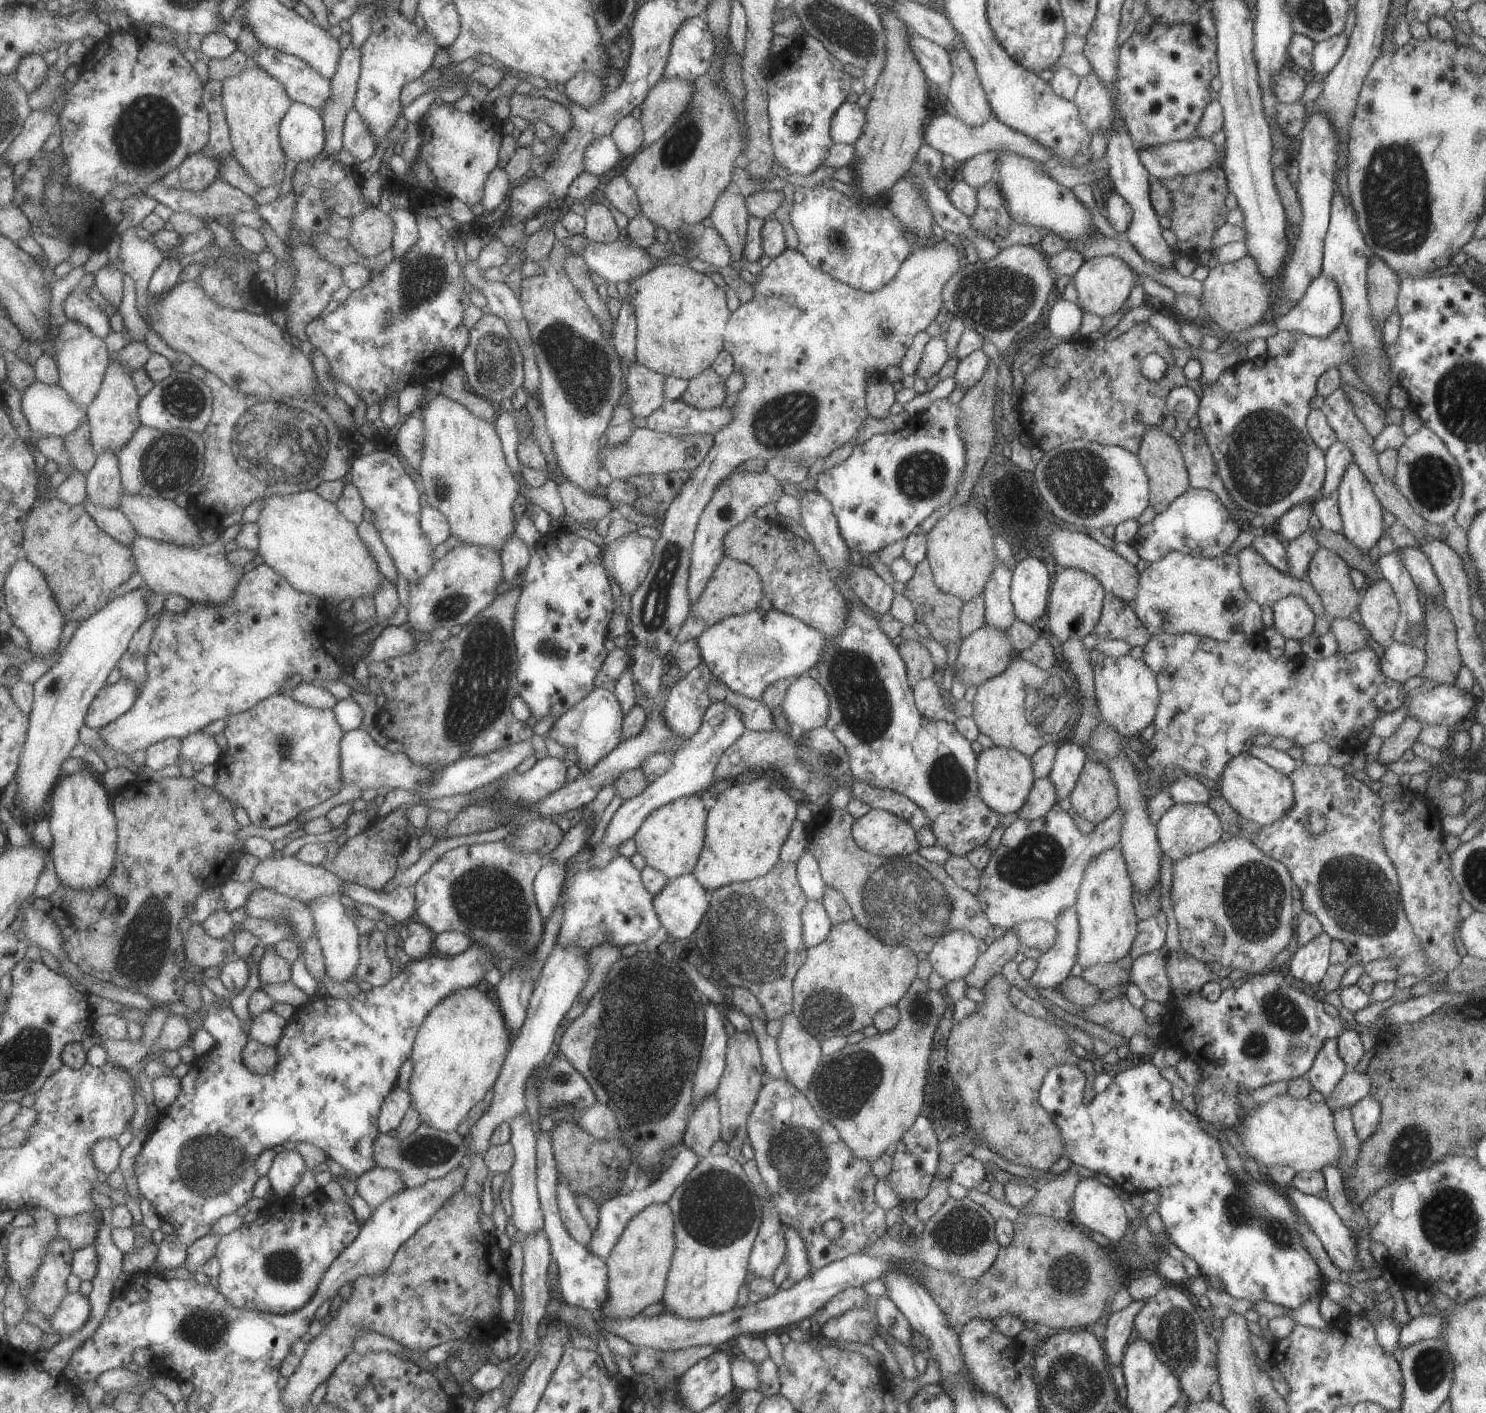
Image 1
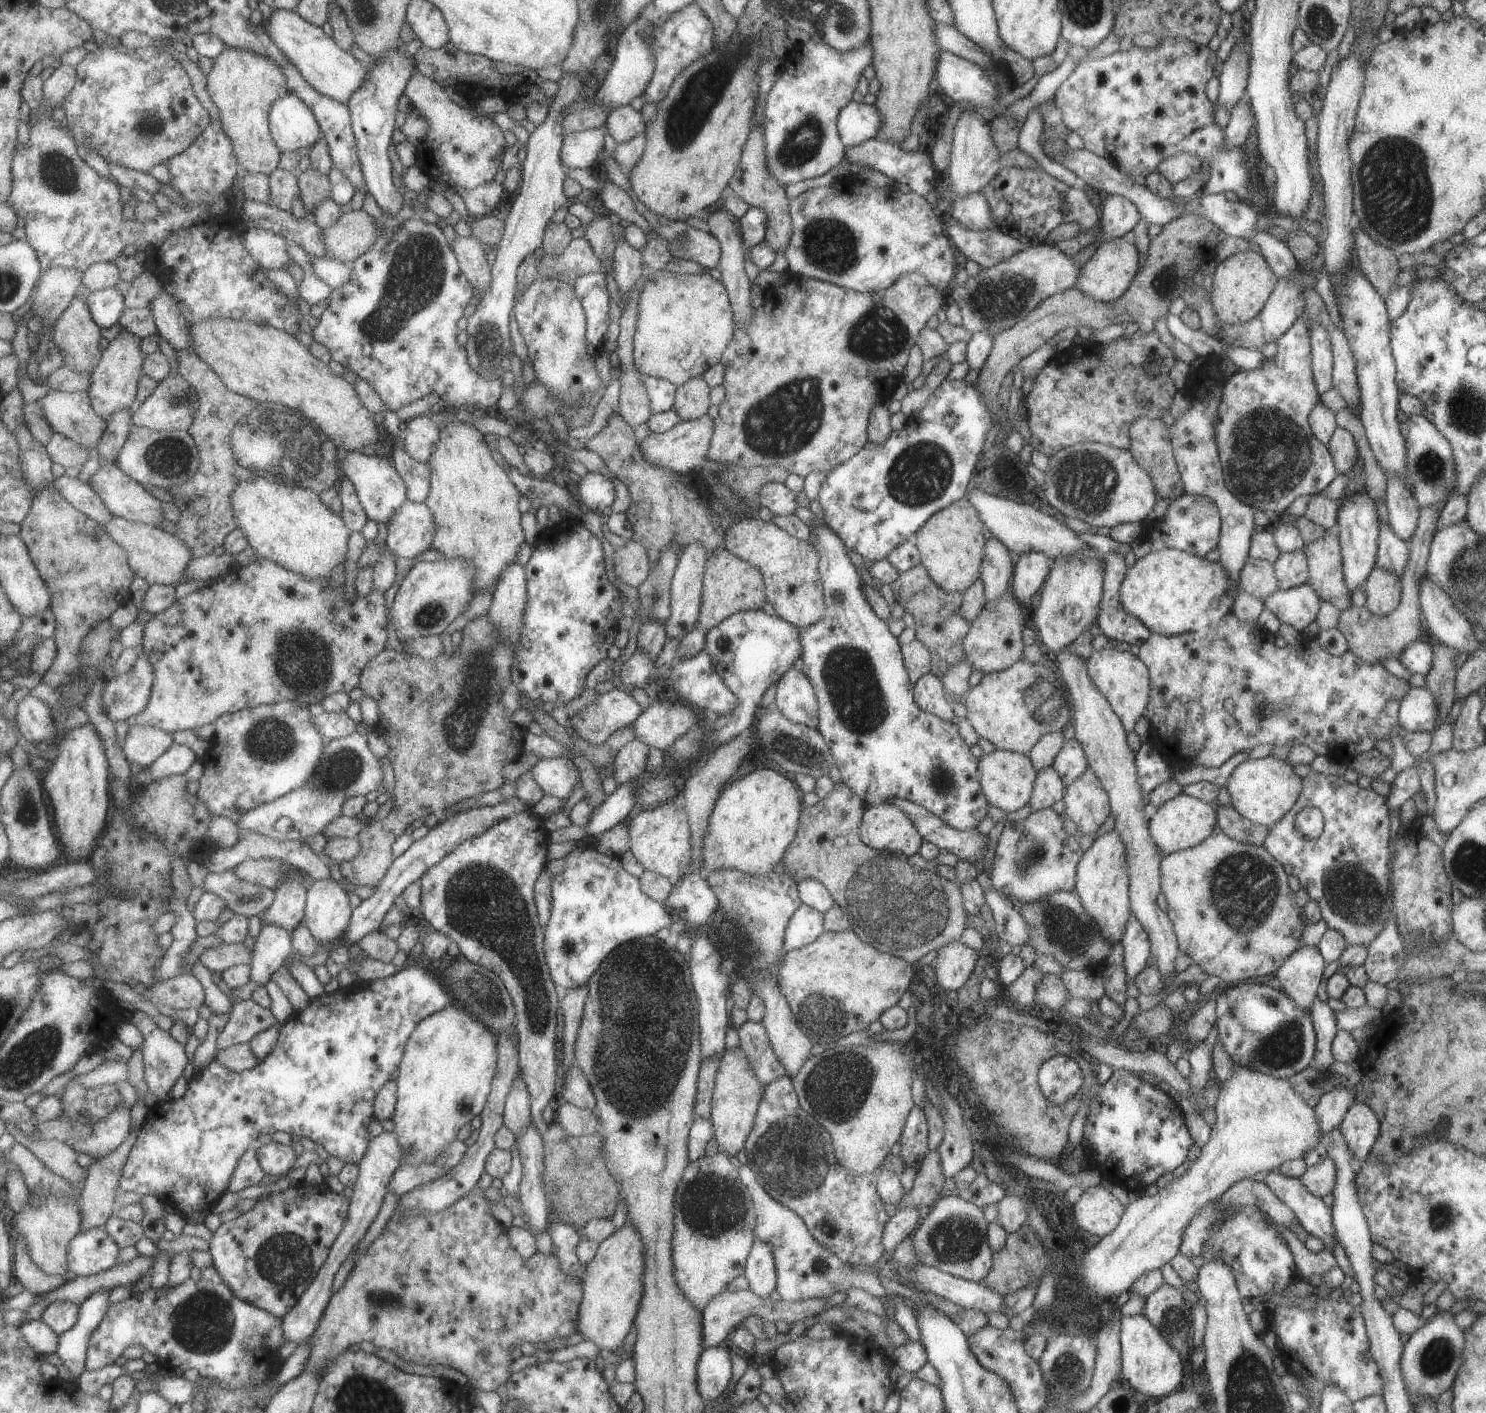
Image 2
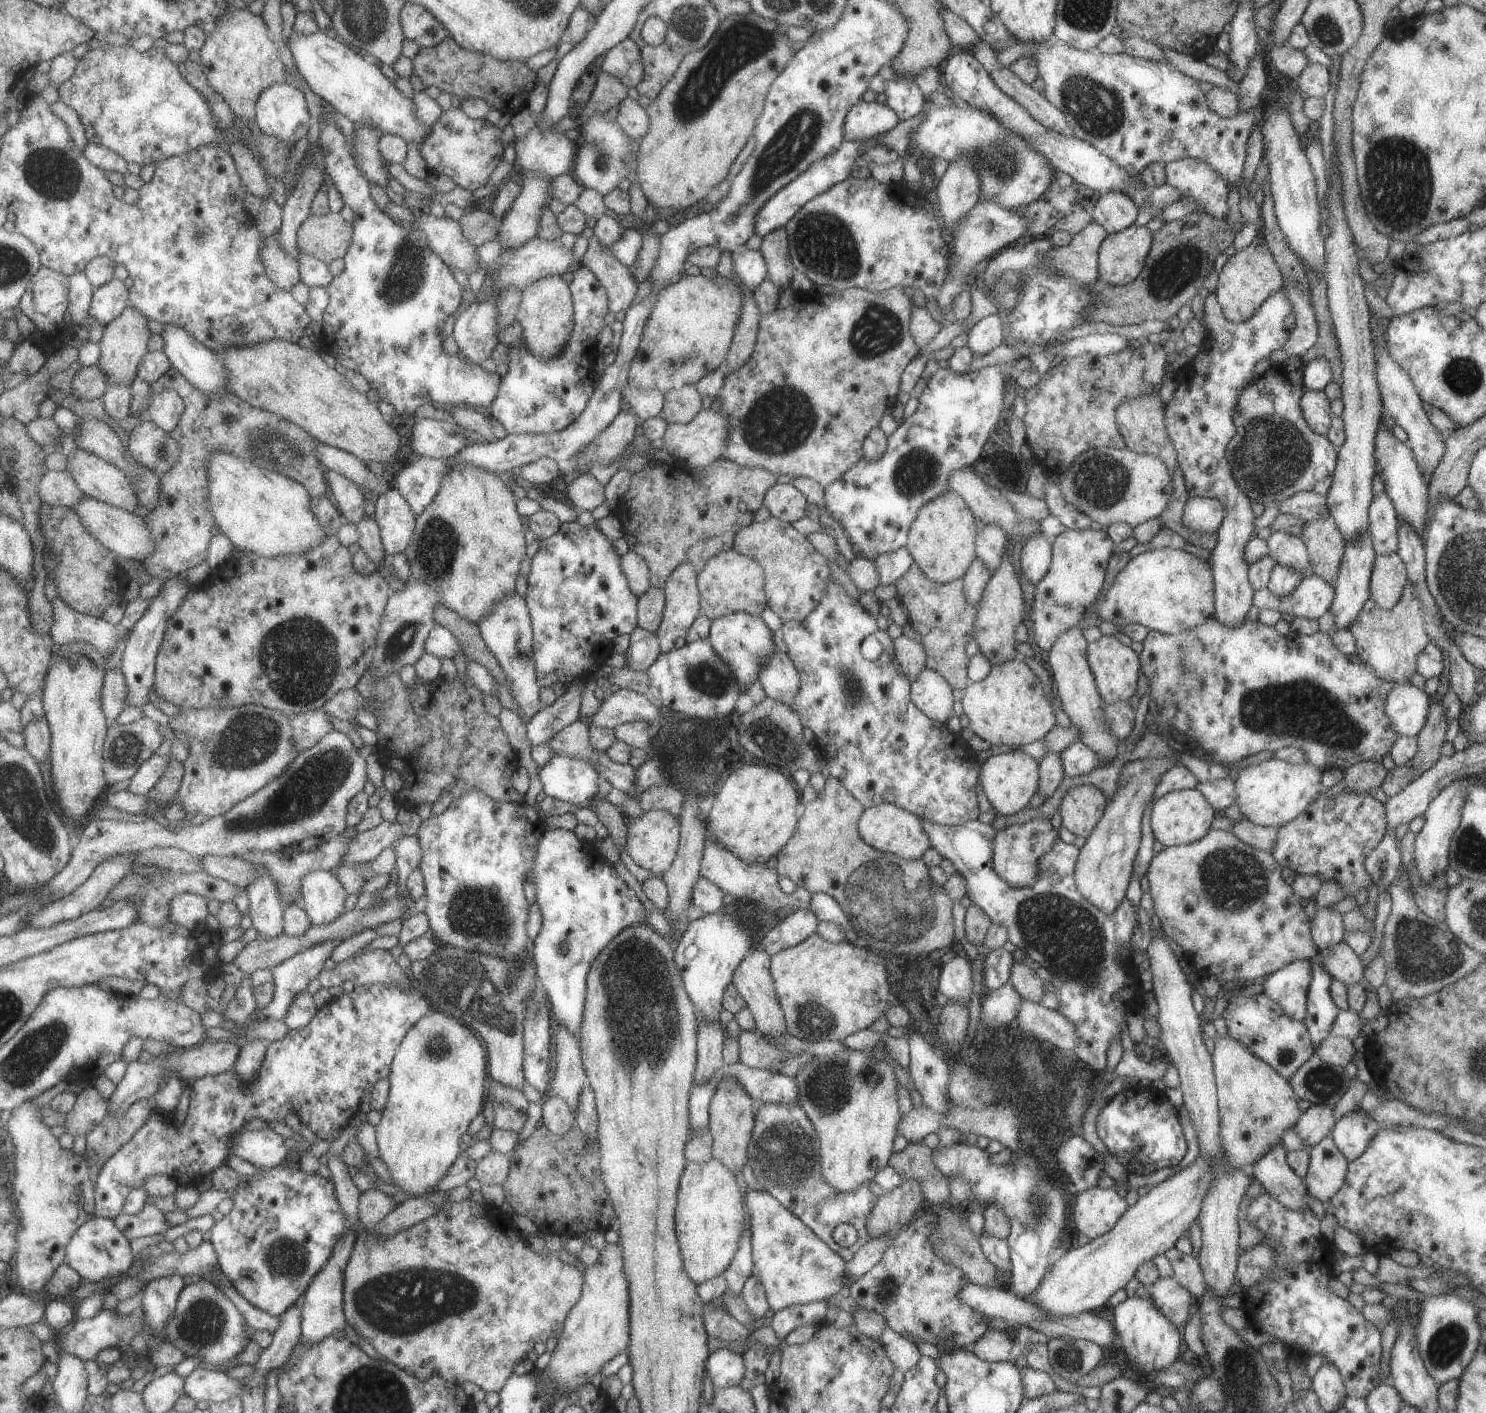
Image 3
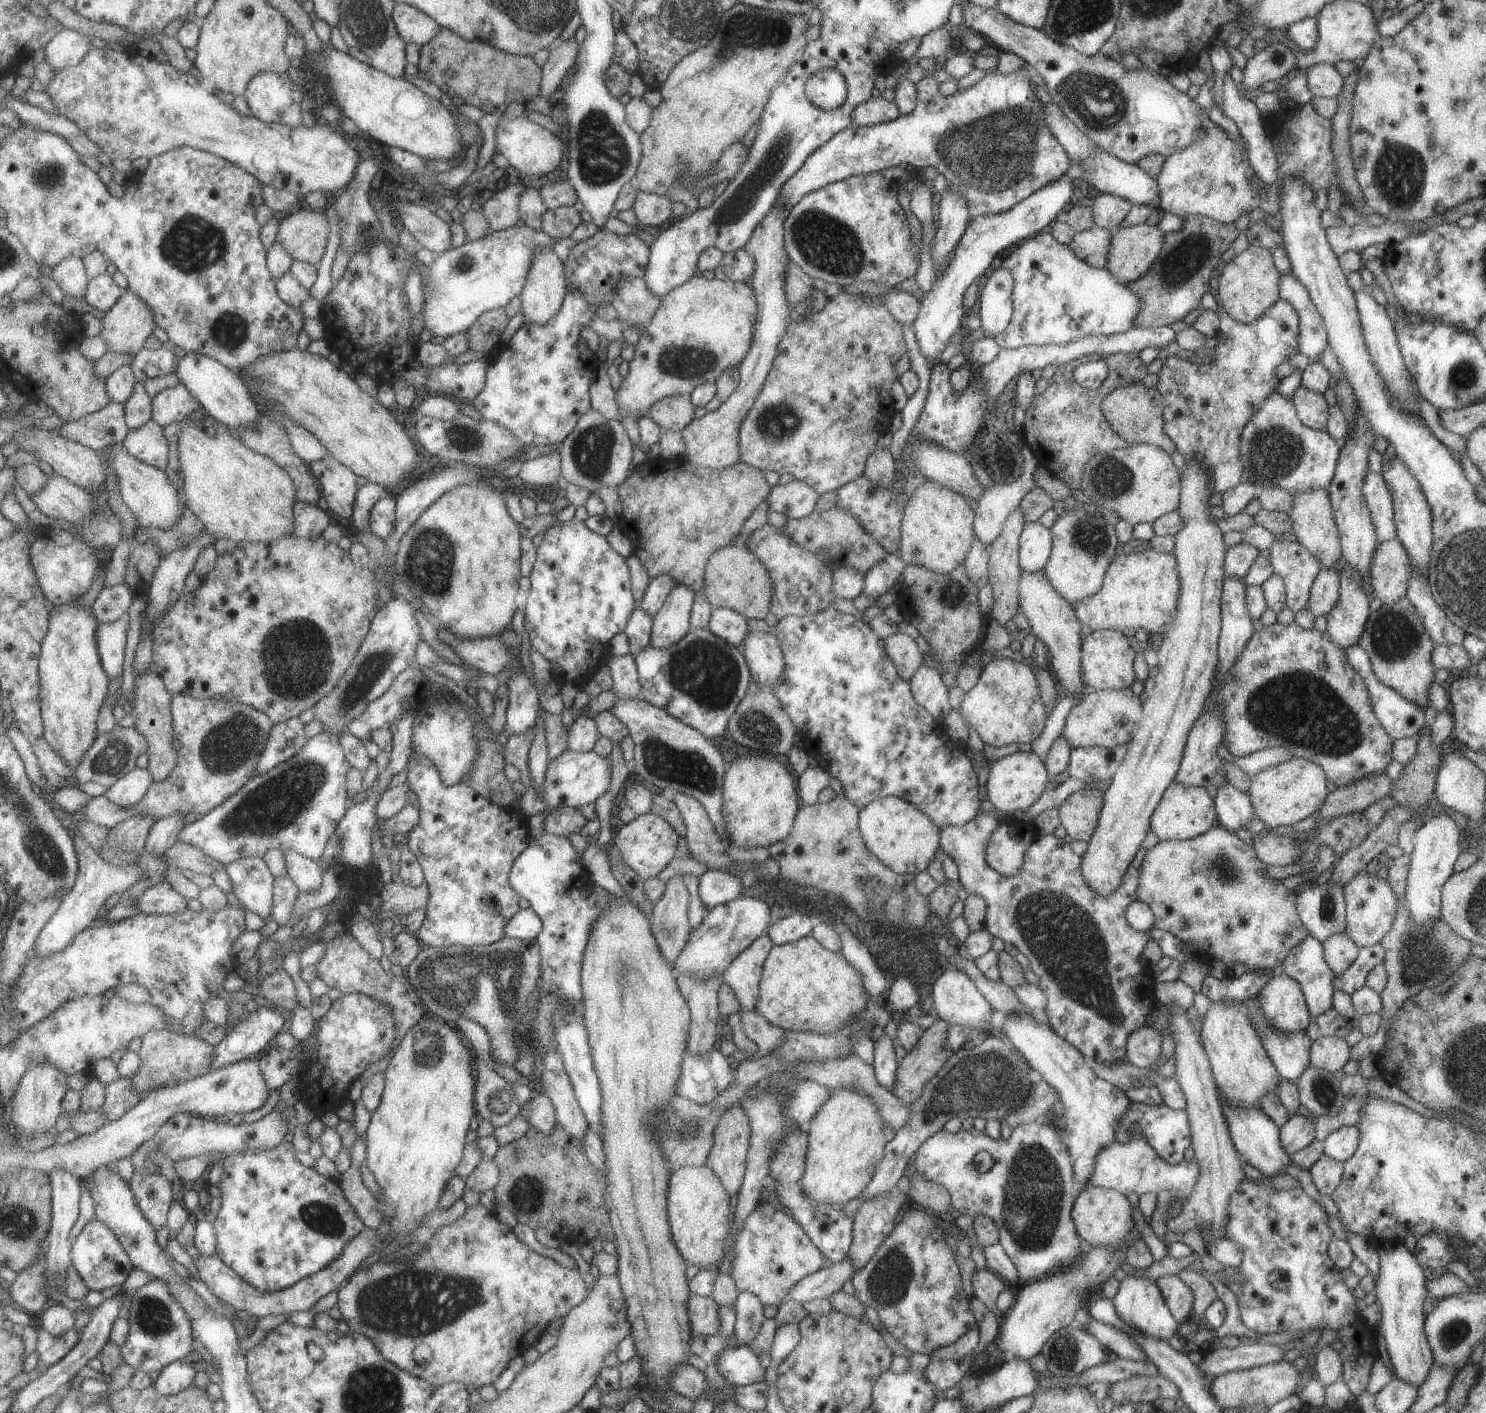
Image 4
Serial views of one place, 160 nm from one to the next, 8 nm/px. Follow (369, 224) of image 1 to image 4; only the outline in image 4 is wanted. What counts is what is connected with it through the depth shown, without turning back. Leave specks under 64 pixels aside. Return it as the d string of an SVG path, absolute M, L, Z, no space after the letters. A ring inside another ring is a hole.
M302 206L280 222L278 241L296 261L317 265L327 250L331 224L325 211Z

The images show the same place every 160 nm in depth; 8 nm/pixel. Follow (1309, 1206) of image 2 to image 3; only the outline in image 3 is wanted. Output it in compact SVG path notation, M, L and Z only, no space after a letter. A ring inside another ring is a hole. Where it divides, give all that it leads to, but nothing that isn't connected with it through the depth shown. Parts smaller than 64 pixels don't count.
M1281 1143L1270 1147L1248 1171L1271 1198L1292 1211L1304 1211L1308 1192L1304 1180L1287 1164L1286 1151Z

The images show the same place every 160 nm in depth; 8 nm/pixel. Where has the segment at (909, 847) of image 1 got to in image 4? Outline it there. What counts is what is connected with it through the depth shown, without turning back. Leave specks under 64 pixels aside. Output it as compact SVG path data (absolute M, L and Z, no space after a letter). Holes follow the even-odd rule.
M897 797L875 799L860 808L858 829L869 852L901 875L926 870L939 846L939 829L920 810Z

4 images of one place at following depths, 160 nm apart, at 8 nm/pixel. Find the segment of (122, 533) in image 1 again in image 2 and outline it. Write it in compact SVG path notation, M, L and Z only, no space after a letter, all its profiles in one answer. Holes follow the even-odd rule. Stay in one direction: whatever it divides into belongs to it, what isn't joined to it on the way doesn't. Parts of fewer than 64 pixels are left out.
M63 475L56 478L54 485L77 510L84 512L89 518L94 518L104 526L114 519L114 514L108 504L89 482L83 483L77 477L68 478Z

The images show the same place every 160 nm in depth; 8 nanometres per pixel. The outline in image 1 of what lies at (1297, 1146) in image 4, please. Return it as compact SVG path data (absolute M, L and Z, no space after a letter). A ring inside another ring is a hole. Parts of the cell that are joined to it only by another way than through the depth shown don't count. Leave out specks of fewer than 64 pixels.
M1347 1069L1341 1080L1334 1086L1329 1098L1325 1099L1326 1105L1335 1110L1339 1107L1350 1107L1360 1098L1369 1095L1371 1079L1366 1071Z

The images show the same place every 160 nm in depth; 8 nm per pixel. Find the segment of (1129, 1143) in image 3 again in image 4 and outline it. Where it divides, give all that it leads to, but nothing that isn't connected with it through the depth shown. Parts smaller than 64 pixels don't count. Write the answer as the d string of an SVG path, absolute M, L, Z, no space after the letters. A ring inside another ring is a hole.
M1129 1101L1127 1109L1125 1109L1118 1121L1114 1124L1113 1138L1117 1143L1124 1143L1130 1135L1130 1126L1137 1123L1146 1138L1147 1144L1157 1153L1157 1156L1164 1160L1167 1164L1176 1165L1181 1162L1183 1152L1189 1148L1190 1128L1188 1118L1184 1110L1171 1109L1163 1103L1160 1105L1148 1105Z

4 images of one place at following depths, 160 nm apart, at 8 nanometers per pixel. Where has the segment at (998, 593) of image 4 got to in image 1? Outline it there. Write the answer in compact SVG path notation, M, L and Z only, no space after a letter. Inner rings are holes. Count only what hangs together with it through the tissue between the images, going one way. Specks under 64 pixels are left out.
M984 624L961 640L952 666L953 680L961 682L964 688L977 688L1008 667L1011 649L1006 633Z

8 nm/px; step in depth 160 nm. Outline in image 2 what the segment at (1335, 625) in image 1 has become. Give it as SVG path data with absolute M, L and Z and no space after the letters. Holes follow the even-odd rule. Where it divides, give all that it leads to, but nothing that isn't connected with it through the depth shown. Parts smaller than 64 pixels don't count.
M1443 504L1439 507L1421 507L1418 509L1418 519L1415 532L1407 542L1409 549L1408 561L1400 578L1400 601L1388 615L1378 617L1371 614L1365 607L1350 606L1339 613L1336 627L1343 634L1346 650L1357 658L1368 663L1381 662L1387 656L1398 658L1398 654L1419 636L1419 599L1418 582L1425 575L1426 560L1428 557L1432 534L1435 532L1436 520Z

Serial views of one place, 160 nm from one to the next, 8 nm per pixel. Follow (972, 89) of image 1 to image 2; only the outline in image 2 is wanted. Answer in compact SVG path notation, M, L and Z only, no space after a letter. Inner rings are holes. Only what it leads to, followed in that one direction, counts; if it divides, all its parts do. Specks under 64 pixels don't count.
M969 101L957 104L960 104L960 110L953 127L950 163L946 168L953 199L979 192L985 183L995 177L1000 168L1017 167L1019 169L1042 170L1041 166L1031 156L1018 148L1002 154L993 142L987 122L975 111L975 107Z

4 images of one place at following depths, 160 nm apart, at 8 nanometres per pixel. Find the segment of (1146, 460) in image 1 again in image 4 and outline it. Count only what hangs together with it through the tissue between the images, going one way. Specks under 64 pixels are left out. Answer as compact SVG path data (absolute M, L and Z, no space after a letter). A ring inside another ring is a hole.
M1135 383L1112 389L1110 393L1103 396L1100 402L1100 409L1104 414L1109 426L1129 445L1145 443L1164 450L1169 456L1176 450L1176 446L1162 429L1162 408L1163 399L1157 389L1146 388L1144 385Z

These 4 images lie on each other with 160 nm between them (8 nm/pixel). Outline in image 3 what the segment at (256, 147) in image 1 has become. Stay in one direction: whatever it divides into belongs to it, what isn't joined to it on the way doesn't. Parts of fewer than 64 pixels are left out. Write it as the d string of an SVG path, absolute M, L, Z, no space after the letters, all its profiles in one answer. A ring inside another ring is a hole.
M249 7L242 10L229 9L220 26L209 34L201 50L204 66L211 86L218 90L233 109L241 126L256 123L256 110L261 94L276 84L287 80L285 64L279 56L273 34L262 15L256 15Z

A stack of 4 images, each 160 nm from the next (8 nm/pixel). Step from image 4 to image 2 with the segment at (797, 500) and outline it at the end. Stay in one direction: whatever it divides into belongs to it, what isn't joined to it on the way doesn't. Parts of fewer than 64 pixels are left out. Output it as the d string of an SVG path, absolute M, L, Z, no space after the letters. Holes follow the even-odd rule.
M770 482L759 487L758 504L766 506L773 515L786 515L798 507L798 497L783 483Z

